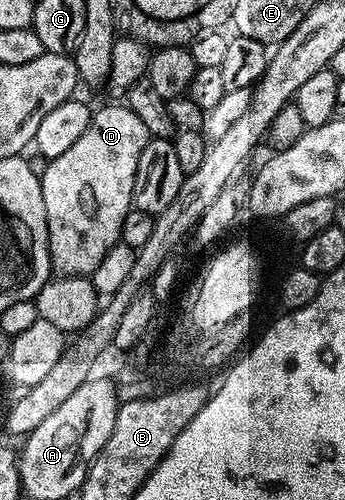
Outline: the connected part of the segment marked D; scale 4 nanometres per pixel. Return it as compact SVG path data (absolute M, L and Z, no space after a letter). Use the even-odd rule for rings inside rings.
M128 104L105 105L102 109L97 107L93 109L91 123L87 123L87 131L83 131L81 138L68 151L63 151L63 155L48 162L45 170L40 170L43 207L47 207L49 264L54 274L63 277L91 275L95 267L99 267L103 255L107 255L107 251L120 242L123 219L134 208L133 188L139 155L143 155L143 147L147 147L150 140L147 127L143 127L143 119L139 119Z

